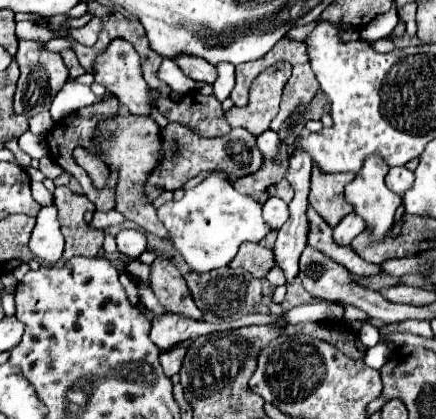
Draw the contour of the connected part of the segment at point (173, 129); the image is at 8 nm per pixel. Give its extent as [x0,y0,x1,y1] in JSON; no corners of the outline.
[145,123,263,199]

